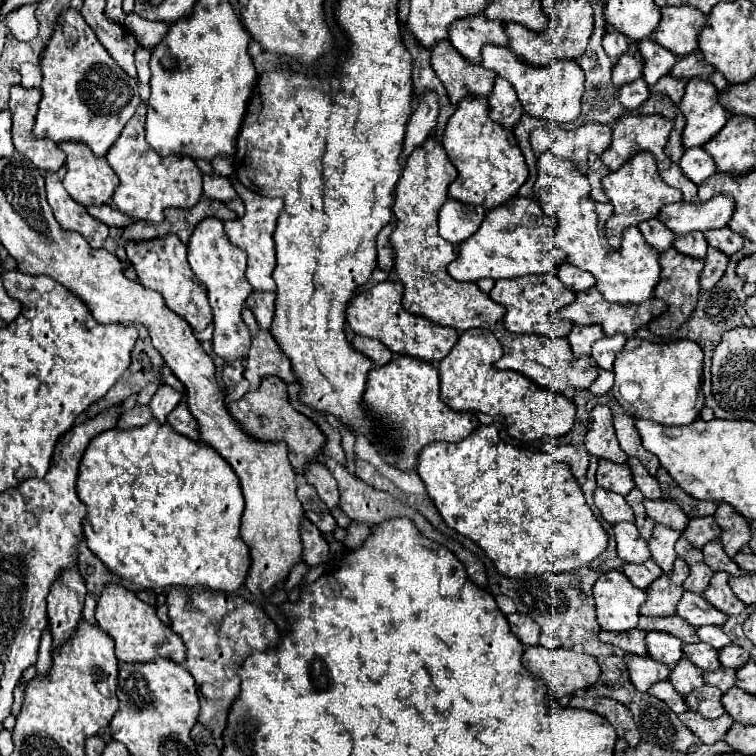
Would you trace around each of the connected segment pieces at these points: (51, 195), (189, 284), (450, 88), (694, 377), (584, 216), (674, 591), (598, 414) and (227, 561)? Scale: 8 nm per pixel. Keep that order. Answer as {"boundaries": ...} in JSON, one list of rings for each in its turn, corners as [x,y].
{"boundaries":[[[[64,168],[60,172],[48,172],[46,174],[46,194],[48,194],[48,204],[54,210],[54,216],[58,224],[64,230],[70,232],[80,232],[92,248],[102,246],[102,238],[108,238],[108,226],[102,224],[100,220],[94,220],[84,206],[76,204],[66,188],[62,186],[62,176]]],[[[168,234],[164,238],[154,238],[152,242],[128,242],[126,244],[128,260],[134,264],[140,282],[146,288],[162,292],[168,308],[182,316],[196,332],[202,332],[212,324],[212,312],[206,298],[206,288],[200,280],[194,278],[194,272],[186,260],[186,246],[176,238],[176,234]]],[[[442,40],[432,48],[432,68],[452,104],[458,104],[464,96],[488,96],[494,88],[496,74],[464,60],[450,40]]],[[[614,334],[600,338],[600,342],[592,346],[592,358],[604,370],[614,368],[616,380],[612,392],[630,416],[648,418],[664,426],[684,426],[700,416],[700,410],[704,406],[700,378],[704,354],[696,342],[676,340],[668,344],[654,344],[640,338],[626,340],[624,334]]],[[[544,152],[538,158],[538,178],[534,194],[540,204],[550,204],[556,210],[556,246],[566,252],[568,262],[594,274],[596,288],[606,302],[612,304],[640,304],[652,298],[656,284],[660,282],[660,254],[644,242],[638,227],[627,228],[622,236],[622,246],[614,250],[604,234],[604,222],[610,217],[613,206],[598,203],[590,196],[590,182],[580,174],[572,162],[556,158],[552,152]]],[[[676,558],[674,568],[670,574],[662,574],[652,582],[652,586],[646,588],[646,602],[640,608],[640,614],[644,616],[672,616],[676,614],[676,604],[680,602],[680,596],[684,592],[682,582],[688,576],[688,564],[682,558]]],[[[600,404],[600,406],[592,408],[584,446],[596,458],[606,458],[606,460],[612,460],[618,464],[626,462],[628,456],[618,446],[614,426],[612,426],[612,412],[608,406]]],[[[150,420],[146,426],[140,426],[136,430],[108,430],[100,436],[96,436],[90,446],[86,448],[84,456],[82,456],[82,464],[80,464],[80,474],[78,474],[78,482],[76,482],[76,490],[80,500],[88,506],[88,514],[84,520],[84,538],[88,548],[106,564],[106,568],[120,576],[126,578],[142,588],[166,588],[166,586],[208,586],[214,590],[222,590],[222,592],[236,592],[248,576],[250,570],[250,548],[248,544],[242,542],[240,538],[240,518],[244,512],[244,498],[242,498],[242,490],[238,484],[238,478],[234,474],[234,470],[228,466],[228,462],[224,462],[224,458],[220,458],[220,454],[216,454],[216,450],[208,444],[198,444],[190,438],[184,438],[182,434],[176,434],[168,424],[160,426],[156,420]]]]}

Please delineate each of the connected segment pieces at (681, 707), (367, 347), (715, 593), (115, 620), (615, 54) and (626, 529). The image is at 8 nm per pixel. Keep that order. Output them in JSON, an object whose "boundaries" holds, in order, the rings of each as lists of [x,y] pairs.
{"boundaries":[[[[670,680],[656,682],[656,684],[648,690],[648,694],[652,694],[652,696],[660,698],[662,702],[666,702],[666,704],[676,712],[676,714],[682,714],[682,712],[686,712],[686,710],[688,710],[688,706],[686,706],[684,698],[674,690],[674,686],[672,686],[672,682],[670,682]]],[[[354,336],[352,346],[354,346],[358,352],[362,352],[364,356],[368,356],[368,358],[374,362],[374,366],[384,366],[384,364],[388,364],[390,358],[392,358],[392,352],[390,352],[382,342],[372,340],[372,338]]],[[[714,572],[708,588],[702,594],[714,608],[726,612],[726,614],[740,614],[746,610],[746,604],[740,602],[734,592],[728,586],[728,574]]],[[[108,584],[96,604],[96,620],[98,626],[114,638],[116,642],[116,658],[126,664],[136,662],[152,662],[156,658],[166,658],[176,664],[184,664],[186,660],[186,644],[184,640],[156,616],[156,608],[136,598],[134,592],[126,590],[118,584]]],[[[610,32],[610,34],[604,36],[602,46],[604,46],[606,54],[608,54],[612,60],[616,60],[616,58],[620,58],[620,56],[628,50],[630,40],[624,38],[624,34],[620,34],[620,32]]],[[[618,522],[614,524],[614,536],[618,542],[618,556],[624,562],[646,562],[650,558],[650,550],[646,540],[638,534],[632,522]]]]}

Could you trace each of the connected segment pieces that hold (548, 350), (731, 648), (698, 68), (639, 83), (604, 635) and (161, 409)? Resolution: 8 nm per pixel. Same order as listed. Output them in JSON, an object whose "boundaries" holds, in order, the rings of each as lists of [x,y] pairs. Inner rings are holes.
{"boundaries":[[[[518,334],[512,336],[510,344],[502,344],[504,356],[496,362],[498,370],[516,370],[536,384],[562,394],[568,386],[588,388],[596,378],[596,364],[592,358],[572,358],[566,338],[548,338],[540,334]]],[[[728,644],[728,646],[724,646],[724,648],[720,650],[720,662],[722,662],[724,668],[734,668],[734,670],[738,670],[738,668],[742,668],[748,660],[750,660],[750,654],[748,654],[744,648],[736,646],[736,644]]],[[[694,50],[692,54],[688,56],[682,56],[678,58],[676,66],[672,68],[672,78],[680,78],[680,80],[690,80],[694,76],[700,76],[700,78],[708,78],[710,74],[714,72],[714,68],[710,64],[704,62],[700,50]]],[[[638,78],[636,82],[632,82],[632,84],[626,84],[626,86],[622,86],[620,90],[620,104],[624,106],[624,108],[628,108],[628,110],[636,110],[648,96],[650,96],[650,92],[648,92],[648,84],[642,80],[642,78]]],[[[628,630],[628,632],[600,632],[600,640],[602,642],[608,642],[608,644],[614,644],[618,648],[622,648],[624,652],[630,652],[630,654],[638,654],[638,656],[648,656],[648,650],[646,650],[646,632],[644,630]]],[[[160,386],[158,392],[152,396],[150,400],[150,410],[152,410],[152,416],[160,422],[160,424],[166,424],[166,416],[178,406],[178,402],[182,400],[182,394],[176,392],[174,388],[170,386]]]]}

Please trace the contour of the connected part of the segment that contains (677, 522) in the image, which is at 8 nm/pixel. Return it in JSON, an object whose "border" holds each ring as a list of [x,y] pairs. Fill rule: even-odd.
{"border":[[[644,500],[646,512],[648,516],[664,526],[670,526],[674,530],[684,530],[684,526],[688,524],[688,516],[684,514],[684,510],[680,506],[676,506],[676,502],[668,502],[668,500]]]}

